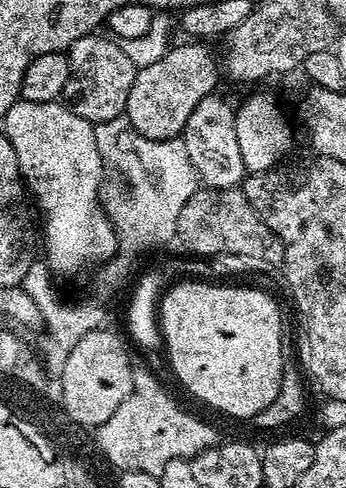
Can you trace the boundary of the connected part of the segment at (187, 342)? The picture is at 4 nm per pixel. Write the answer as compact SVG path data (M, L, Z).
M187 279L177 284L164 293L159 301L159 323L163 333L163 348L168 351L168 361L172 364L172 369L176 372L176 377L197 397L200 401L205 401L212 409L217 409L220 413L225 413L228 417L248 417L254 419L270 403L274 403L274 395L278 395L278 387L282 379L282 367L286 364L284 357L284 329L280 326L280 309L263 293L260 289L243 289L240 285L207 285L204 279Z

